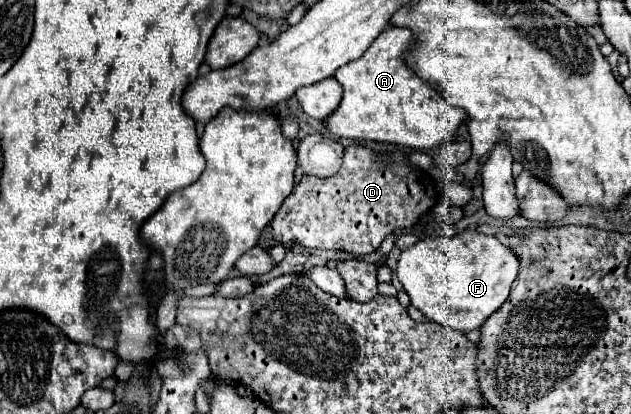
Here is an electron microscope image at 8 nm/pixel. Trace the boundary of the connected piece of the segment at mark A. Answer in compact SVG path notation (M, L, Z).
M388 26L358 60L348 62L334 74L344 94L338 110L324 122L328 132L338 138L388 142L418 150L438 148L456 134L466 114L450 106L430 84L406 68L404 52L410 42L412 32L408 28Z

